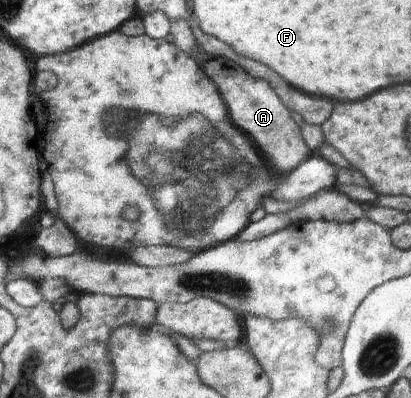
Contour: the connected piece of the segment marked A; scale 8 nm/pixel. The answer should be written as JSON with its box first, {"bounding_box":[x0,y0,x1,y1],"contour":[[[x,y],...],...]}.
{"bounding_box":[202,56,310,174],"contour":[[[224,56],[207,57],[202,64],[204,73],[219,85],[219,92],[230,110],[231,120],[256,141],[257,147],[265,153],[273,167],[285,174],[289,174],[294,167],[298,168],[302,159],[310,155],[310,149],[302,137],[301,127],[294,122],[291,111],[274,93],[272,86],[263,79],[252,77],[241,65]]]}

